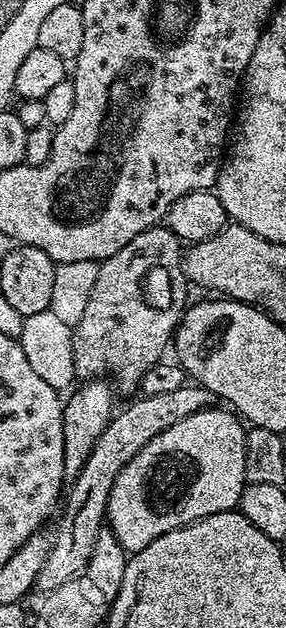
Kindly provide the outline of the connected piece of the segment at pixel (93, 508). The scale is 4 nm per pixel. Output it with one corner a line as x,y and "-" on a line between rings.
185,383
162,395
136,397
132,405
125,406
120,413
118,410
112,416
105,431
101,431
101,439
97,439
89,459
85,459
81,471
66,490
65,500
61,505
63,518
59,521
59,529
54,530
55,542
49,551
49,559
45,559
35,580
34,588
40,594
57,591
61,583
69,583
69,579
76,577
88,562
88,557
93,553
93,547
97,543
97,535
105,527
109,491
112,490
113,483
125,463
133,455
137,455
137,451
141,451
141,447
149,443
149,439
173,427
173,423
181,423
181,419
197,415
197,411
212,408
217,401
213,391
209,391
204,385
194,383

